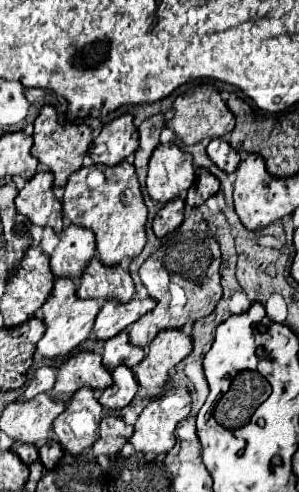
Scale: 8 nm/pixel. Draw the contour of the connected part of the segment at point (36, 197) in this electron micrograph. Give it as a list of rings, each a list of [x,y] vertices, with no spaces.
[[[38,172],[26,182],[16,196],[16,210],[38,226],[50,226],[56,232],[62,230],[62,202],[54,196],[50,172]]]

